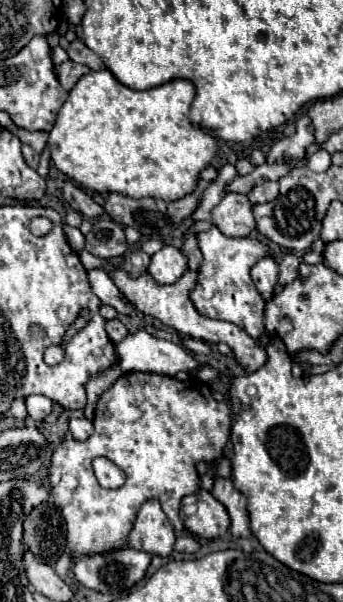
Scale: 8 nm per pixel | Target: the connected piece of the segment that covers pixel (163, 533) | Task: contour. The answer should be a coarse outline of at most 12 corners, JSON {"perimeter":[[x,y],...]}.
{"perimeter":[[159,501],[141,505],[127,541],[167,557],[175,533]]}

